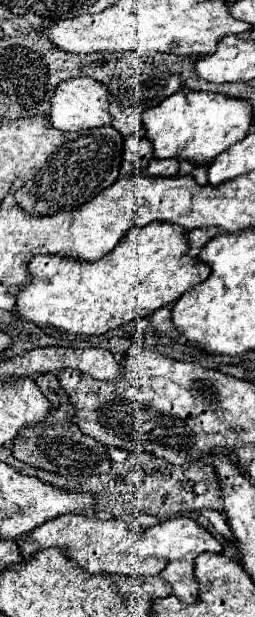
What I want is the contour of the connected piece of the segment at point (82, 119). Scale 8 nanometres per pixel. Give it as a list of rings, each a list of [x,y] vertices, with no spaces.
[[[71,78],[55,90],[55,96],[51,100],[51,114],[49,114],[51,124],[57,130],[63,132],[77,132],[77,130],[87,130],[87,128],[97,128],[105,126],[111,122],[109,114],[109,100],[107,100],[107,88],[93,78]]]

